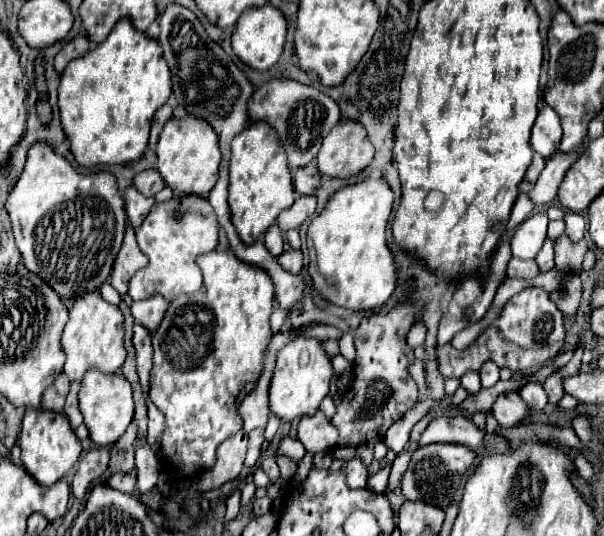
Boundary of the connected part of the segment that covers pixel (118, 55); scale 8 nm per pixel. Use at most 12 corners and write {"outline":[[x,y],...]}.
{"outline":[[119,20],[61,74],[77,164],[127,164],[171,74],[159,42]]}

